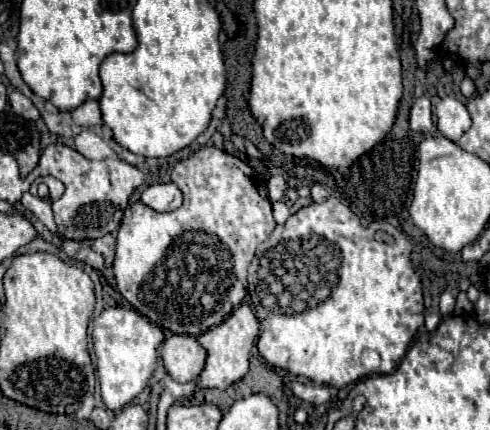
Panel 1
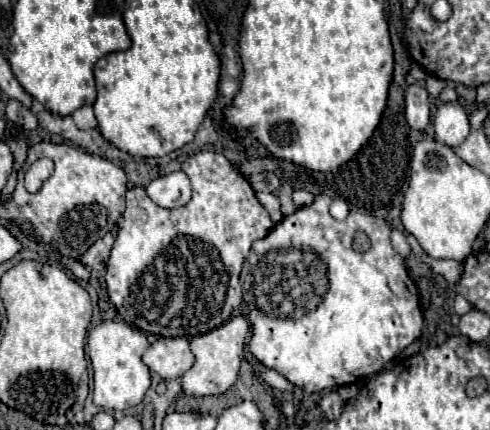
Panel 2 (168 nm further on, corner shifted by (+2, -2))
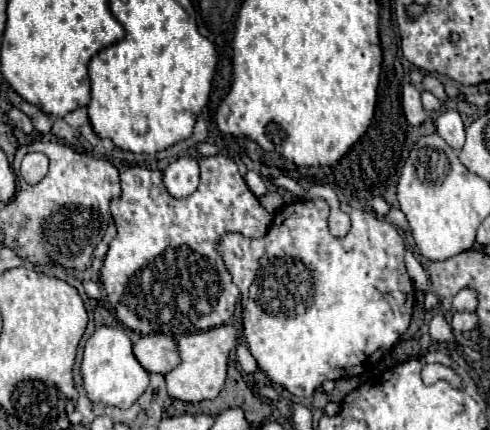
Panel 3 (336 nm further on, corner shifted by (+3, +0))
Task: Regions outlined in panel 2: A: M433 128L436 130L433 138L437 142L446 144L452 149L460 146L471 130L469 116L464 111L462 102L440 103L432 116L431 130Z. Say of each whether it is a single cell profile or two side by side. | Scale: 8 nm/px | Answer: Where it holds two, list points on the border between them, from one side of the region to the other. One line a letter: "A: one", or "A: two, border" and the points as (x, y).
A: one

